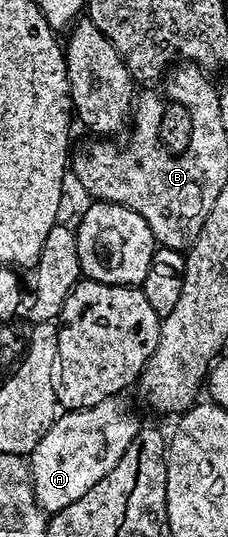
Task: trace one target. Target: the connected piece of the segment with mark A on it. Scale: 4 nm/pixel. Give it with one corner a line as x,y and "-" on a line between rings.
109,399
98,403
89,409
73,409
64,411
57,416
56,422
42,435
42,439
30,454
30,468
32,471
32,490
36,502
44,508
44,512
51,515
62,511
62,507
70,507
74,499
82,499
98,479
102,479
122,459
126,447
136,438
142,428
142,422
128,410
124,399

